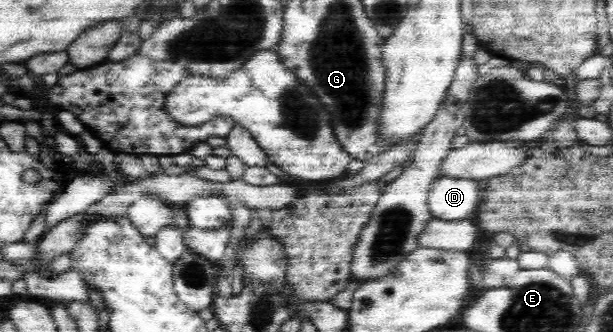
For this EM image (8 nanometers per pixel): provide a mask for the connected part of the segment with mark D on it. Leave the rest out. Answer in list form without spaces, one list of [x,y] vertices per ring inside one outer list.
[[[441,176],[428,194],[432,218],[449,221],[472,218],[479,208],[485,185],[486,180]]]

